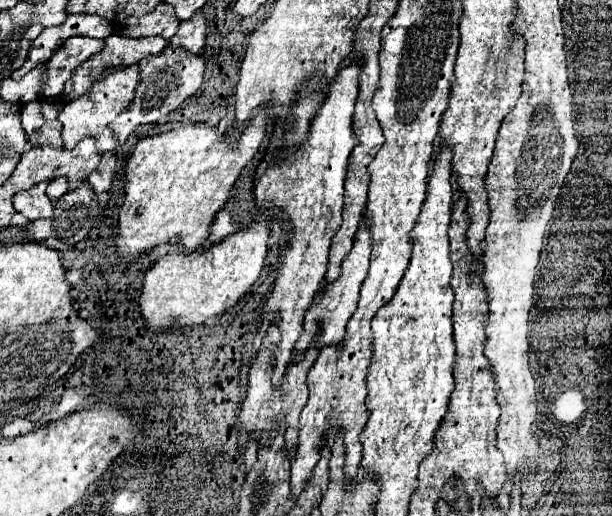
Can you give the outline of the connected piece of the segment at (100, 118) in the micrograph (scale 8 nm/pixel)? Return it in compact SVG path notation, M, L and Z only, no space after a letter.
M128 65L120 71L114 71L110 75L106 75L100 83L94 85L94 89L70 103L64 105L62 113L58 115L58 121L64 125L62 127L62 137L64 137L64 147L66 149L74 149L84 135L92 135L98 139L98 151L114 151L116 149L116 141L112 139L112 133L108 131L108 123L112 123L120 111L124 111L130 101L134 99L134 87L138 83L138 67L136 65Z

